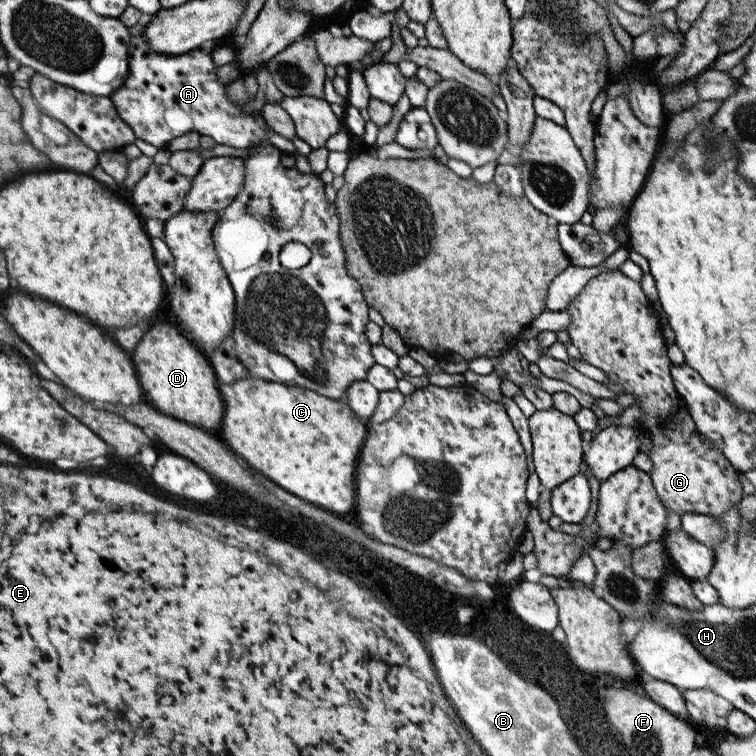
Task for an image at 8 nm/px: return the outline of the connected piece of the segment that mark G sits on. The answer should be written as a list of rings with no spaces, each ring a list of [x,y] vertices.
[[[618,269],[602,271],[583,286],[567,311],[572,317],[567,331],[571,343],[581,352],[582,359],[601,368],[610,382],[623,386],[624,394],[634,395],[639,403],[633,406],[645,411],[646,418],[640,425],[653,442],[652,450],[647,453],[653,463],[649,475],[662,504],[680,516],[687,512],[721,515],[728,507],[739,504],[744,496],[743,486],[737,477],[739,471],[718,448],[710,449],[700,439],[699,435],[702,434],[698,432],[688,406],[672,382],[670,367],[673,363],[666,355],[668,346],[662,336],[663,322],[656,316],[650,299],[644,295],[641,283],[626,277]]]

